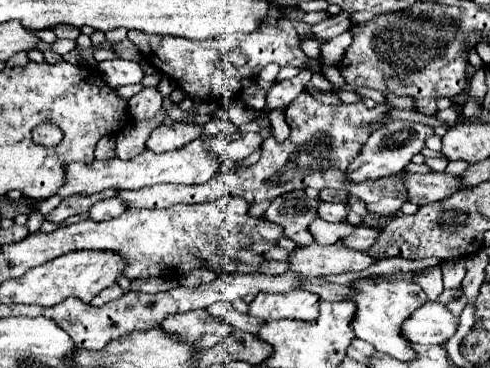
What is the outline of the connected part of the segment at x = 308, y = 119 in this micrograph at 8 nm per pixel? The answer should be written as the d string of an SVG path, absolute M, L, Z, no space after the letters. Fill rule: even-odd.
M303 91L285 111L285 119L291 127L291 135L279 143L275 135L269 137L269 141L261 147L261 159L243 169L231 169L229 173L221 173L211 178L206 183L198 185L183 184L157 184L153 187L145 187L139 190L121 190L117 197L125 199L131 207L169 207L175 203L204 203L215 201L225 193L245 197L249 203L259 203L263 199L277 199L283 193L313 187L317 191L331 187L337 191L343 191L347 195L359 197L365 201L367 209L371 213L379 213L383 217L397 215L401 207L409 201L407 195L389 195L385 193L377 181L361 181L353 183L345 171L349 163L353 163L353 157L359 155L363 149L367 137L375 131L387 125L391 107L387 103L375 105L369 109L363 103L339 103L339 105L327 105L317 101L311 93Z

